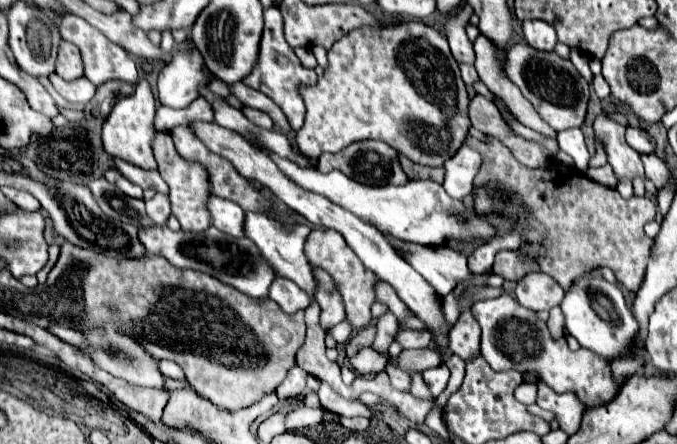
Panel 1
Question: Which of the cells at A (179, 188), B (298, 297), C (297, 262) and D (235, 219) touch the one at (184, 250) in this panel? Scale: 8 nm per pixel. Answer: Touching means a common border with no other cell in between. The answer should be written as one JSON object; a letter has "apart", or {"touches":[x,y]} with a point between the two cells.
{"A":{"touches":[195,231]},"B":{"touches":[270,286]},"C":{"touches":[261,253]},"D":{"touches":[226,232]}}

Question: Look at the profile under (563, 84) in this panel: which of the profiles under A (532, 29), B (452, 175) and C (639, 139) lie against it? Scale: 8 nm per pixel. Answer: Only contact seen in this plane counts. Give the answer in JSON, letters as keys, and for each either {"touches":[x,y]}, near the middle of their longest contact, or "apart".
{"A":{"touches":[536,48]},"B":"apart","C":"apart"}

